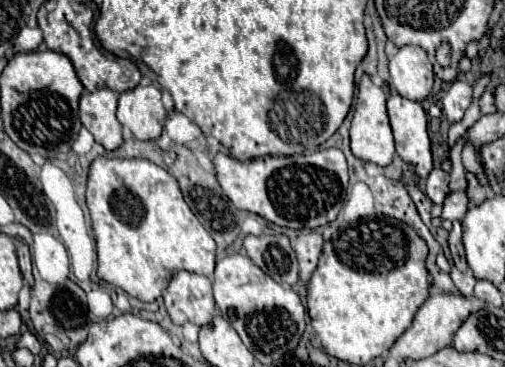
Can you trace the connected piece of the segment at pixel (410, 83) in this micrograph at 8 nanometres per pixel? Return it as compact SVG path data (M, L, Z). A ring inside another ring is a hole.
M400 47L388 61L388 71L396 91L412 101L422 101L432 91L434 73L422 47Z

